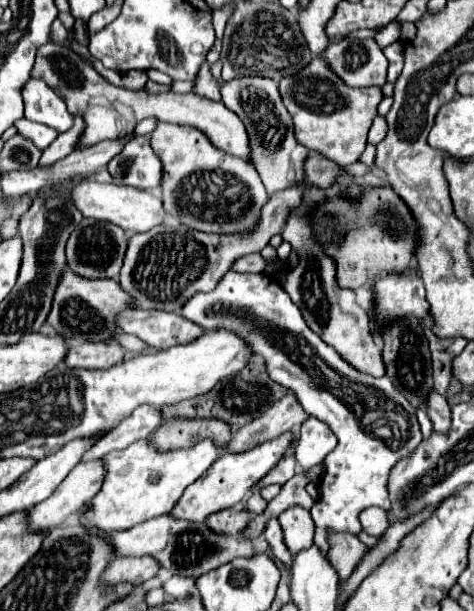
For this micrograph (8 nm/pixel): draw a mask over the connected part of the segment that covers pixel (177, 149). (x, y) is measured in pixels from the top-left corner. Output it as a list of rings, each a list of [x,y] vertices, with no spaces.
[[[160,122],[150,141],[162,161],[162,201],[166,213],[202,233],[232,235],[256,229],[260,211],[270,197],[258,171],[250,163],[216,149],[208,137],[194,127]]]

